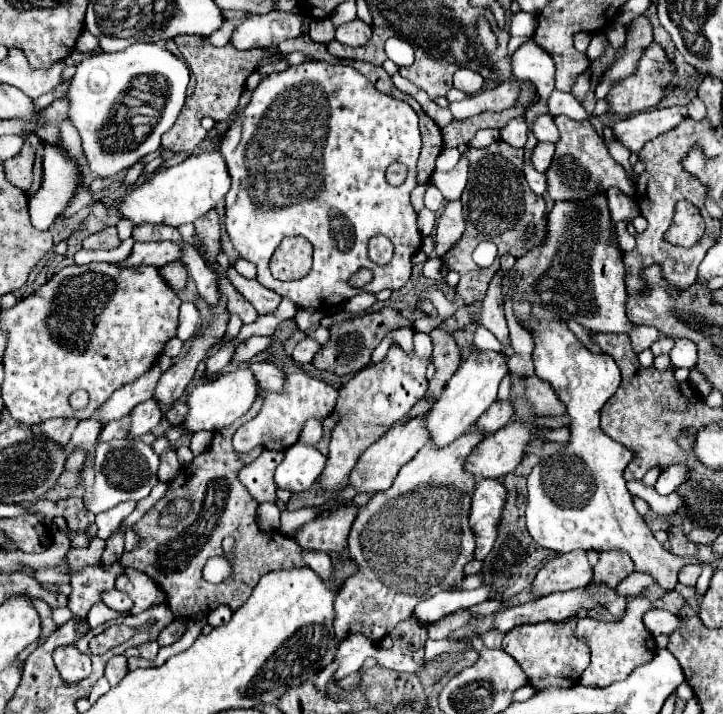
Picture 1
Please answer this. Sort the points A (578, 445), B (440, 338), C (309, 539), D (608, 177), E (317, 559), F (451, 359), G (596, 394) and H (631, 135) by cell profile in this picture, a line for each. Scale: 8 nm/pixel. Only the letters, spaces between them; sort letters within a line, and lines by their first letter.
A G
B F
C
D
E
H

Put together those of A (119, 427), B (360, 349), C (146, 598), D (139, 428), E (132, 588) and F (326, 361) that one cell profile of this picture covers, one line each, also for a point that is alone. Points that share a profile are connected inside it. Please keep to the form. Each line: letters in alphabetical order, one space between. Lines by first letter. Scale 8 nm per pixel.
A
B F
C E
D

